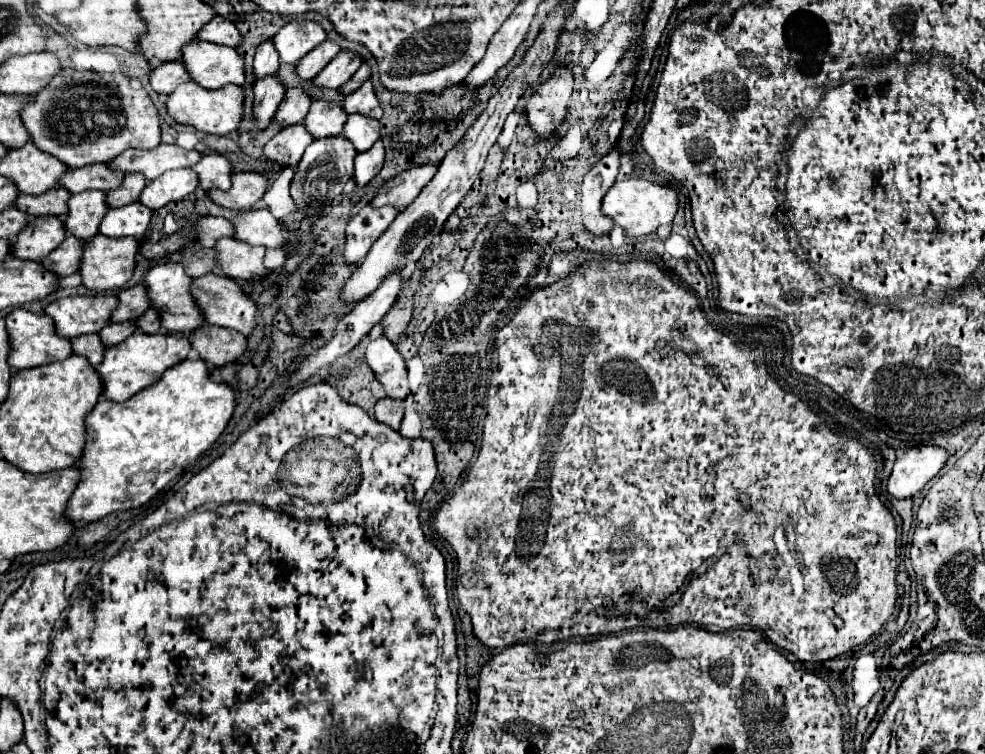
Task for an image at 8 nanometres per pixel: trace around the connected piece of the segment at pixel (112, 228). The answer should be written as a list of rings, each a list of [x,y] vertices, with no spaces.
[[[142,203],[108,209],[108,213],[100,221],[100,233],[106,237],[142,239],[150,227],[150,217],[152,217],[152,211]]]

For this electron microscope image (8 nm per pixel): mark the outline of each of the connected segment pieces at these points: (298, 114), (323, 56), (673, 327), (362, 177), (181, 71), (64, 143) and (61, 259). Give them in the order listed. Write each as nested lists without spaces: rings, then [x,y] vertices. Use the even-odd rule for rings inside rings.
[[[288,89],[284,93],[284,99],[274,115],[274,121],[284,129],[290,125],[298,125],[304,121],[312,99],[302,89]]]
[[[324,41],[320,47],[316,47],[312,53],[308,53],[308,57],[302,57],[296,63],[296,75],[300,79],[314,79],[336,55],[338,55],[340,47],[334,41]]]
[[[594,259],[582,263],[568,277],[534,291],[512,317],[512,321],[498,331],[492,345],[492,377],[488,383],[488,405],[480,453],[468,467],[468,475],[462,487],[449,492],[438,507],[433,526],[452,545],[458,557],[456,595],[464,611],[472,617],[474,635],[486,647],[510,647],[516,641],[514,635],[520,631],[532,635],[540,635],[550,629],[558,629],[560,633],[568,631],[572,627],[572,619],[580,613],[585,601],[595,607],[604,606],[610,611],[616,604],[616,599],[622,595],[638,595],[638,599],[650,611],[662,609],[664,601],[684,581],[694,577],[698,571],[706,571],[704,575],[696,575],[692,579],[680,603],[658,611],[655,627],[698,623],[716,625],[726,631],[732,627],[748,625],[752,629],[764,631],[764,637],[770,643],[794,653],[800,661],[818,663],[864,645],[894,613],[898,597],[896,519],[878,499],[874,491],[874,477],[876,459],[868,447],[864,447],[856,439],[836,435],[804,401],[786,393],[770,377],[764,357],[756,349],[738,345],[728,335],[716,331],[702,315],[696,295],[686,287],[676,285],[668,277],[668,273],[652,259]],[[540,457],[544,457],[544,465],[548,465],[550,469],[550,483],[544,481],[544,473],[540,473]],[[484,477],[500,477],[498,481],[504,481],[506,485],[504,489],[500,489],[498,485],[492,485],[492,481],[482,481]],[[778,525],[784,527],[787,545],[798,561],[796,565],[800,567],[800,573],[804,577],[804,601],[798,601],[792,593],[792,583],[788,577],[790,569],[784,565],[784,573],[780,573],[780,565],[768,565],[768,553],[774,553],[772,529],[776,529]],[[758,545],[766,545],[766,551],[762,555],[766,557],[766,589],[756,587],[750,571],[750,561],[762,559],[754,555],[754,547]]]
[[[378,139],[368,151],[356,155],[356,161],[354,161],[356,187],[368,185],[380,173],[382,163],[384,163],[384,145],[382,145],[382,139]]]
[[[168,61],[150,71],[150,85],[158,95],[170,95],[176,85],[190,81],[184,65],[180,61]]]
[[[60,69],[48,89],[40,89],[34,101],[20,111],[30,141],[44,153],[58,157],[70,169],[92,163],[108,163],[126,149],[154,149],[160,145],[160,117],[144,89],[132,89],[120,71],[96,73]]]
[[[70,235],[64,239],[64,243],[60,243],[60,247],[56,247],[40,263],[46,269],[52,269],[52,273],[60,273],[60,277],[66,277],[66,275],[72,275],[78,271],[82,251],[84,251],[84,241]]]

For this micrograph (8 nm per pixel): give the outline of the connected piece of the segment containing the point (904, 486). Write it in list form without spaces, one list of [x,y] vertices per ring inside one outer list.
[[[924,443],[918,447],[906,447],[904,455],[896,459],[892,475],[888,479],[890,495],[896,499],[914,497],[930,479],[940,473],[946,461],[948,453],[938,445]]]

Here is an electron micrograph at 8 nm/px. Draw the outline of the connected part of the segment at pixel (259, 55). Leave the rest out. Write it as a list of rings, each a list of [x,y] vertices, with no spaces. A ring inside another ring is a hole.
[[[264,41],[256,49],[256,57],[254,57],[254,77],[260,79],[260,77],[276,75],[278,65],[280,65],[280,59],[278,59],[278,53],[276,53],[272,41]]]

